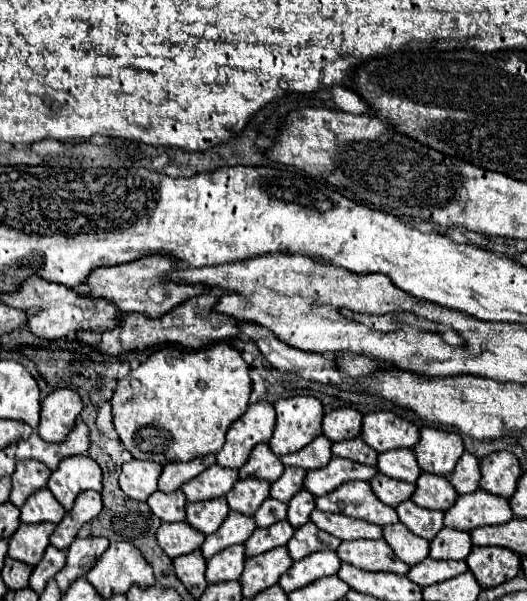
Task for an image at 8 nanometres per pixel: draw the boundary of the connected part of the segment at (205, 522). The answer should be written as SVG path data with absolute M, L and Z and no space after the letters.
M213 498L205 502L187 502L187 522L203 534L215 532L229 514L227 500Z

